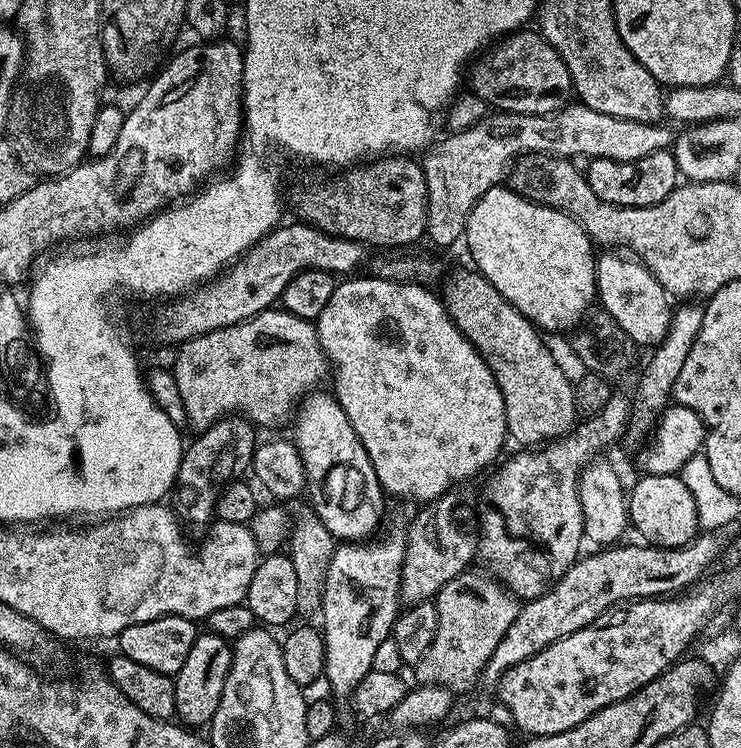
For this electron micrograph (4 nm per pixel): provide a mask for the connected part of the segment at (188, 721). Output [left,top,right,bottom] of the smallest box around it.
[174,630,232,730]

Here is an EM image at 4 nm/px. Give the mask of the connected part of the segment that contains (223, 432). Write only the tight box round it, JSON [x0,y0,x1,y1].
[174,414,258,525]

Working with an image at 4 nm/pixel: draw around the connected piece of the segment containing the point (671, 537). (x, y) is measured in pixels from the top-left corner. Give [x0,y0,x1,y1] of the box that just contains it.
[627,475,701,548]

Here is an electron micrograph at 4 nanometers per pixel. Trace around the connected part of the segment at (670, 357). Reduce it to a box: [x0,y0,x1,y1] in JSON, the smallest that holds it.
[627,302,704,441]

